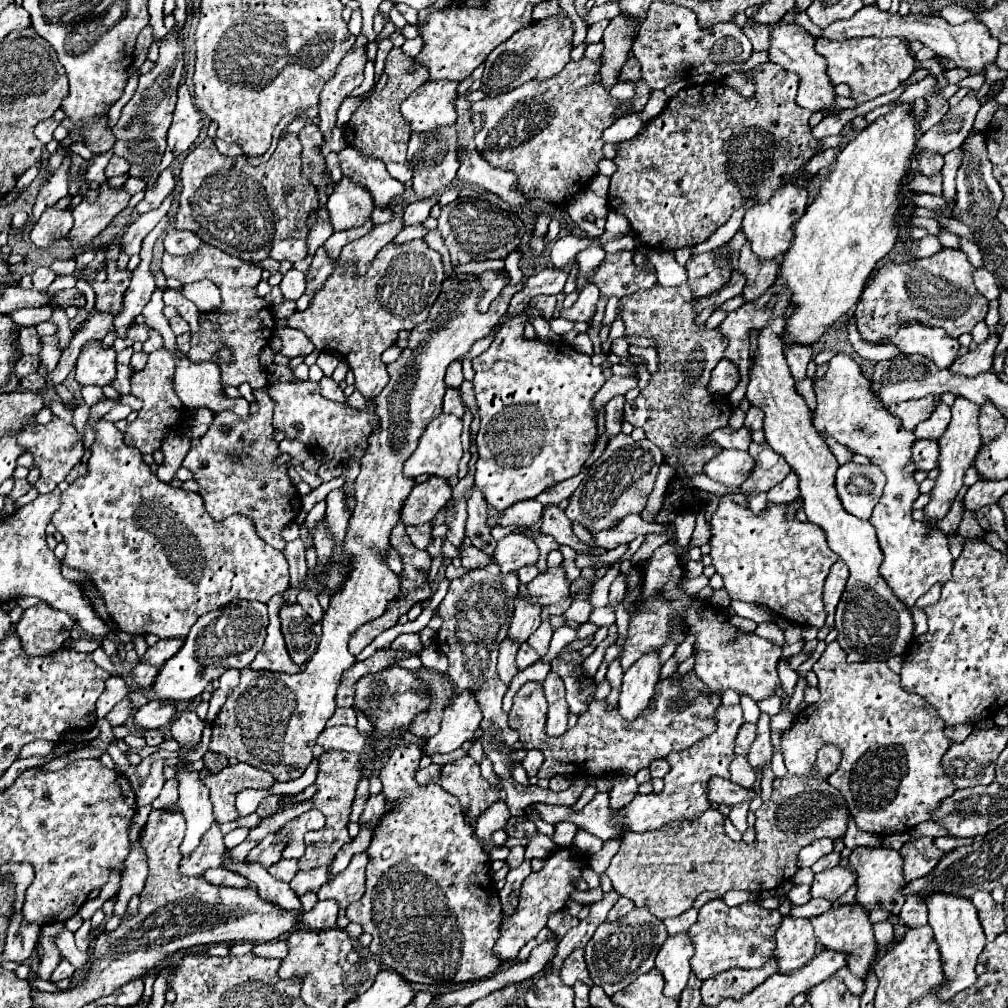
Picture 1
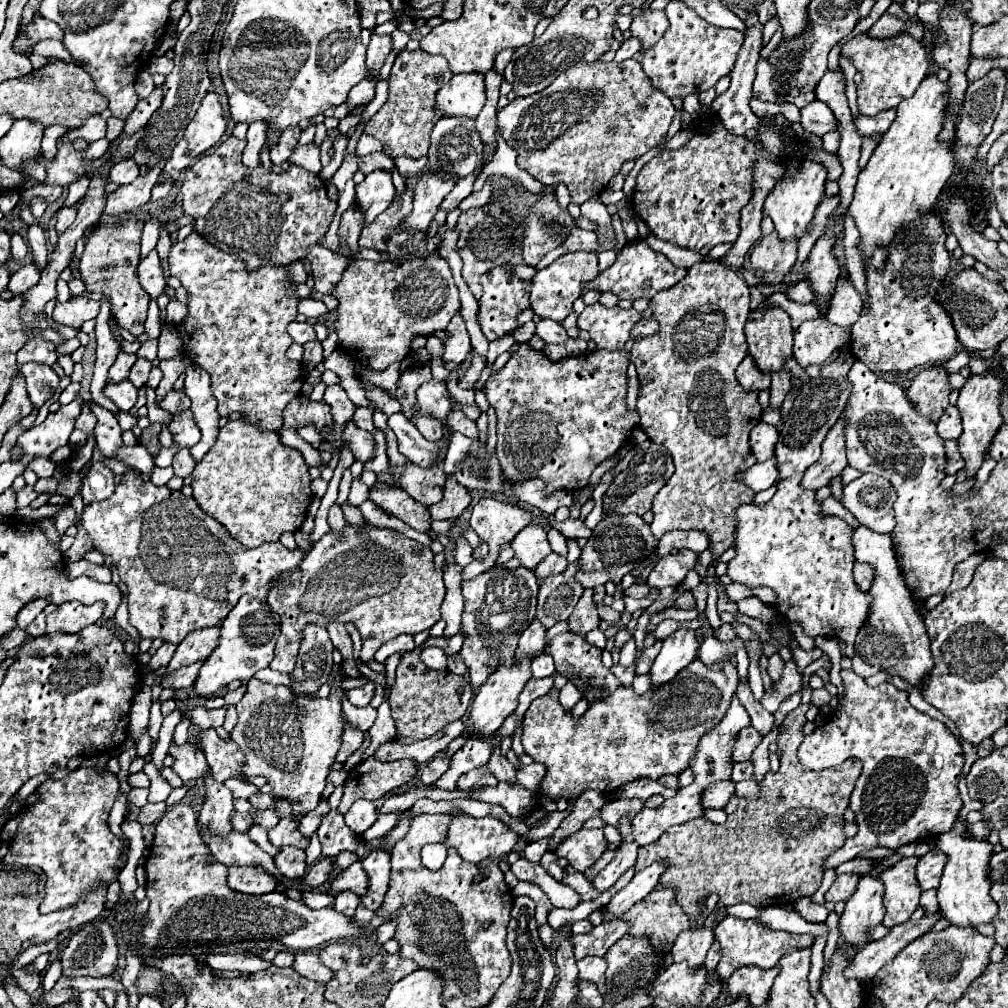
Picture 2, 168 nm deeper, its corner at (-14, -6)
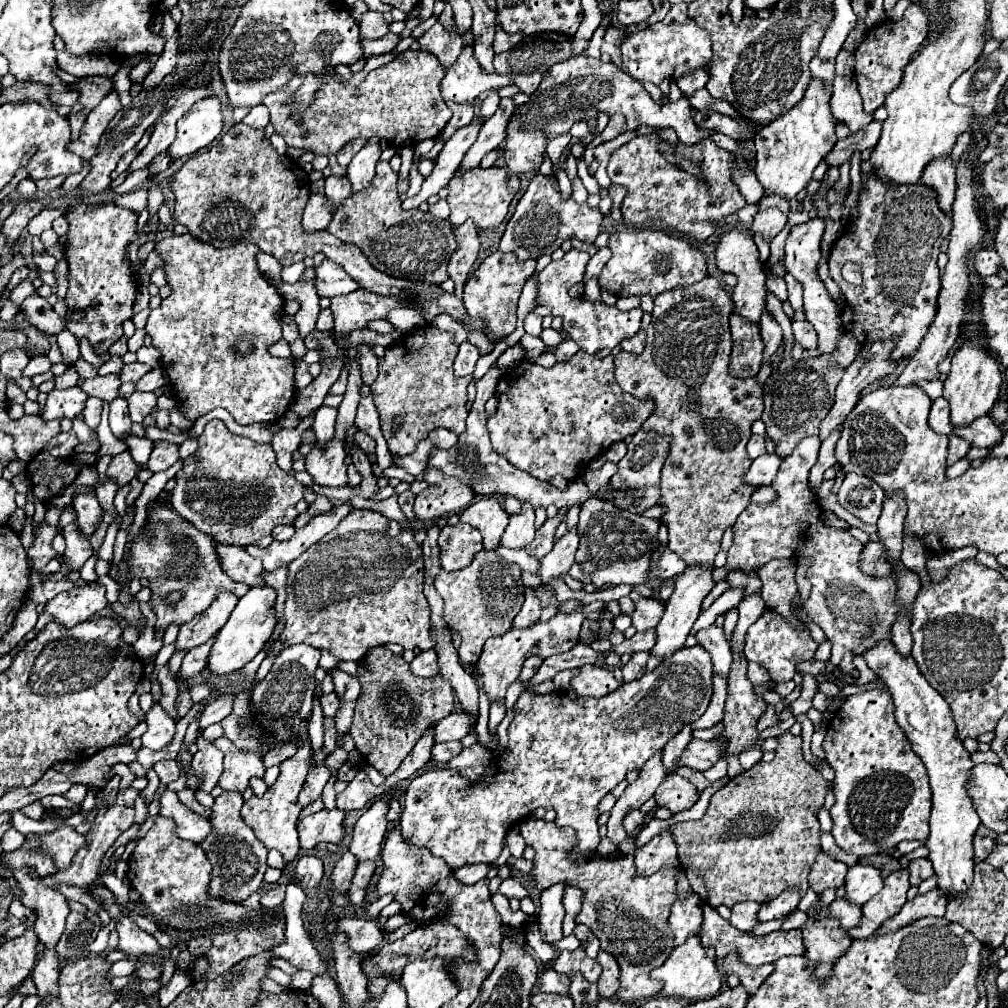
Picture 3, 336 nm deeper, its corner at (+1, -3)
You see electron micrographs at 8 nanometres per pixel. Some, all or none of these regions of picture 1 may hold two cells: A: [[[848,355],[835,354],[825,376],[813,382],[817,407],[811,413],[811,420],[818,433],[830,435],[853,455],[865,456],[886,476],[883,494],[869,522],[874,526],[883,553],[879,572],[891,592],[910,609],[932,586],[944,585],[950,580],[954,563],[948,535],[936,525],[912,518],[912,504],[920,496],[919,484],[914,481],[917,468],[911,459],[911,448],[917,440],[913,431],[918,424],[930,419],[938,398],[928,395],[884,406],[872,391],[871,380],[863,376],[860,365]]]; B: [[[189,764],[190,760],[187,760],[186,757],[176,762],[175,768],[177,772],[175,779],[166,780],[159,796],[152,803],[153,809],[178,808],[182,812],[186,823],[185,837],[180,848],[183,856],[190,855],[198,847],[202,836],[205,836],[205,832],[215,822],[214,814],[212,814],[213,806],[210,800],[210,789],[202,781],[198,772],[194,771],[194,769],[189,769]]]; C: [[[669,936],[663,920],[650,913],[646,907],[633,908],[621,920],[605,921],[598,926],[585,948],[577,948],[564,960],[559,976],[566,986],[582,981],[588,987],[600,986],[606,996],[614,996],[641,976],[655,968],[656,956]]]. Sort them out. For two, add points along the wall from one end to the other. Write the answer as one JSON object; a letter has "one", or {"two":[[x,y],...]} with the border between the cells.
{"A":{"two":[[887,406],[901,424],[906,429],[912,431]]},"B":{"two":[[176,779],[177,793],[176,807]]},"C":{"two":[[583,948],[586,969],[593,983]]}}

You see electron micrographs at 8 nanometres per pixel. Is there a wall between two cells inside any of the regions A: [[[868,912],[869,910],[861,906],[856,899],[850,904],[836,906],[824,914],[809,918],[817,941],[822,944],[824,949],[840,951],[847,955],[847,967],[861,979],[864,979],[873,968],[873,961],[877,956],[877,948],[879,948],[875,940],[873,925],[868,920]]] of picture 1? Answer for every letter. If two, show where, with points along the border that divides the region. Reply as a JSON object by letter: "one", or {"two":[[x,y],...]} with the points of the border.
{"A":"one"}

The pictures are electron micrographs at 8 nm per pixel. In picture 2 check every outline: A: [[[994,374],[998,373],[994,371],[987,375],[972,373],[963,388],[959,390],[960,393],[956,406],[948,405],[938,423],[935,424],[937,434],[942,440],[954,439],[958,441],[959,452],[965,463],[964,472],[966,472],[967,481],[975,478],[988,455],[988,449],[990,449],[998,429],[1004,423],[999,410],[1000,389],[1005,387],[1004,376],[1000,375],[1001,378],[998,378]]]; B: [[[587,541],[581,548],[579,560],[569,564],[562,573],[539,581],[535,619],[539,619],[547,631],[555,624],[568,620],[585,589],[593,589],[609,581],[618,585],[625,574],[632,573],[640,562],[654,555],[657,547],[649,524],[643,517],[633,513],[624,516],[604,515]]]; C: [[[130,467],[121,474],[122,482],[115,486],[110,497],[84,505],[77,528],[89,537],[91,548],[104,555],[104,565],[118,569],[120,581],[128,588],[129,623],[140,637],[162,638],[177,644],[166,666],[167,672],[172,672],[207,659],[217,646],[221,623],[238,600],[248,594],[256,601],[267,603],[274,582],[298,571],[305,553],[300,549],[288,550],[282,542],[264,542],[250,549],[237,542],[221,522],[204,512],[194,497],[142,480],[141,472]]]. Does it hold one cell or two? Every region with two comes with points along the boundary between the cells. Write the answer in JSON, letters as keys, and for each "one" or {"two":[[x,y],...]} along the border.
{"A":{"two":[[956,406],[962,425],[961,433],[956,439]]},"B":{"two":[[579,560],[574,578],[584,589]]},"C":{"two":[[220,625],[211,625],[191,631],[177,645]]}}

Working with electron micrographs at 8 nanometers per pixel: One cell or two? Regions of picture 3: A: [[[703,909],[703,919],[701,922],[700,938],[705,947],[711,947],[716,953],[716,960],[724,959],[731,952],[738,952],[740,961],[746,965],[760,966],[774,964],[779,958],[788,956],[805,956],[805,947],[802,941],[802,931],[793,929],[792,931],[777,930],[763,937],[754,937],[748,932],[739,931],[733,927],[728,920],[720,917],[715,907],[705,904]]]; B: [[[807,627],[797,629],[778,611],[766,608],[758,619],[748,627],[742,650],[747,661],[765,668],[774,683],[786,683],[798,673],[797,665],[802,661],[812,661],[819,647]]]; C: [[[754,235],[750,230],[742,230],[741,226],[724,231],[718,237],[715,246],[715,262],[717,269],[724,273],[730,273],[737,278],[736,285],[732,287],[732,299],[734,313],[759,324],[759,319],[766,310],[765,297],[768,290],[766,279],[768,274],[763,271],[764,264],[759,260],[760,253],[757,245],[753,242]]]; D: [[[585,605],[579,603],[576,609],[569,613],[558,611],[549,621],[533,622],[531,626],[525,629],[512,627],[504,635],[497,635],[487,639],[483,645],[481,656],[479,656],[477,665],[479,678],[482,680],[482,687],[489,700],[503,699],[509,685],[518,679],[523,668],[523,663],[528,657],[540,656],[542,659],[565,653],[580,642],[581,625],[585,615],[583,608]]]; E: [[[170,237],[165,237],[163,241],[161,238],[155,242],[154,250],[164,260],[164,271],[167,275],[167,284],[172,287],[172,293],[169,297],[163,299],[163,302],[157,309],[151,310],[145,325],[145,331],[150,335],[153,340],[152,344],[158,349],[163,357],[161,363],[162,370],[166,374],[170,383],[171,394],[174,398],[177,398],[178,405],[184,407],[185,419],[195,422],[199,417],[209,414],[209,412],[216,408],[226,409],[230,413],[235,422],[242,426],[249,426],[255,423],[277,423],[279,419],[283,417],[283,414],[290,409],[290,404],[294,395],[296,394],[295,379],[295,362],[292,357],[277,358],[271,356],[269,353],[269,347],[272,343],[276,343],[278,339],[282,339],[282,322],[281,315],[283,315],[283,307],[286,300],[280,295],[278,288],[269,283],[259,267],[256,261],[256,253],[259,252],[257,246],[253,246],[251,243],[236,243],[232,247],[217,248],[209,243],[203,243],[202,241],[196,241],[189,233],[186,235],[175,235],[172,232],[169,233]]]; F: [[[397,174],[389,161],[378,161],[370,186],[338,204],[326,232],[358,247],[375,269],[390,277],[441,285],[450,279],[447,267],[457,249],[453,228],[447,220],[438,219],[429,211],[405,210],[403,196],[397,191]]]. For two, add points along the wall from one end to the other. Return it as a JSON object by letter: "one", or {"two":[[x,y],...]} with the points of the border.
{"A":"one","B":"one","C":"one","D":"one","E":"one","F":"one"}

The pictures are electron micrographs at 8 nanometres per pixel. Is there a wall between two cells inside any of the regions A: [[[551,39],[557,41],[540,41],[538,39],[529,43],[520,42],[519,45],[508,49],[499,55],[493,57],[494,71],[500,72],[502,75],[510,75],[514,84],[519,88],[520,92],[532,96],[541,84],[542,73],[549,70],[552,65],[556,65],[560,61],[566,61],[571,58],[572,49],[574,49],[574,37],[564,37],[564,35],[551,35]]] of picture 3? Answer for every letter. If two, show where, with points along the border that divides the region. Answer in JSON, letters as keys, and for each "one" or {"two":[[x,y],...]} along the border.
{"A":"one"}

